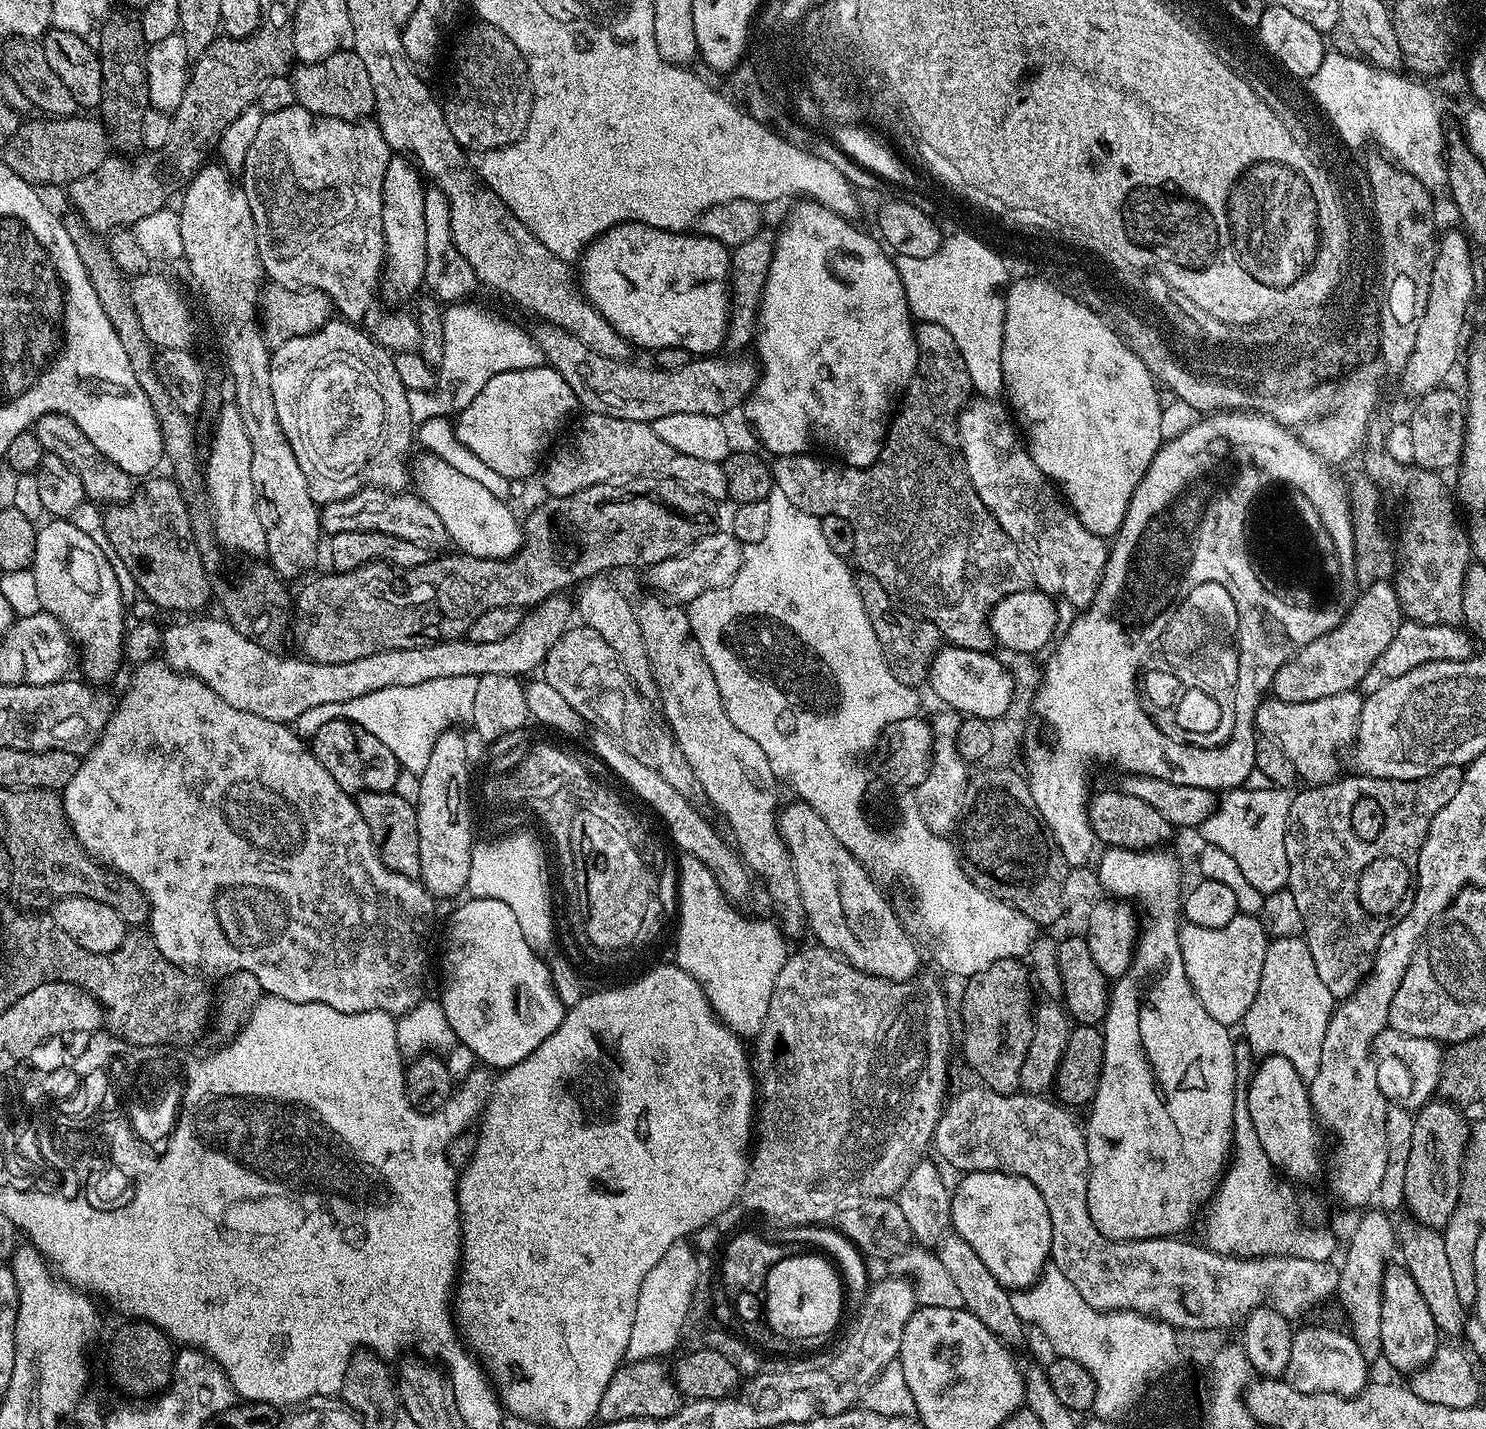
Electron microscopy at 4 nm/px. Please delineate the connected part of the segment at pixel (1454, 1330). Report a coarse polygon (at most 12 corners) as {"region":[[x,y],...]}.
{"region":[[1397,1223],[1398,1254],[1441,1335],[1459,1337],[1458,1299],[1443,1235]]}

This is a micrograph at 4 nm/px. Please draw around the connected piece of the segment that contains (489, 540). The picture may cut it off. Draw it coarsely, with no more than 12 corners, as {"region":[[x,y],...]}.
{"region":[[431,454],[415,491],[461,553],[507,560],[521,521],[486,486]]}

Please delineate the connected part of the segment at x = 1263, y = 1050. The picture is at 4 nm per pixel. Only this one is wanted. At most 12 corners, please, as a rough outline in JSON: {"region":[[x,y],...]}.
{"region":[[1285,887],[1258,915],[1269,939],[1242,1021],[1256,1058],[1311,1082],[1338,1002],[1318,978]]}

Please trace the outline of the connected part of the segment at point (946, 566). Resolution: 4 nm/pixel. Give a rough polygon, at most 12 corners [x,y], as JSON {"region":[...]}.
{"region":[[942,326],[865,468],[778,456],[855,567],[992,652],[1032,571],[944,441],[973,391]]}

